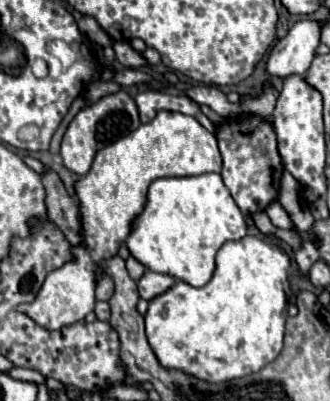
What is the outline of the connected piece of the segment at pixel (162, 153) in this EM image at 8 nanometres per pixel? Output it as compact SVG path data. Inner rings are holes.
M174 111L158 113L150 123L140 125L130 135L100 149L94 157L90 171L74 183L76 199L80 205L78 211L80 211L80 237L82 237L78 245L70 245L74 259L70 263L64 263L56 271L50 271L36 301L30 305L20 305L20 311L30 315L38 325L52 329L52 331L60 329L62 325L72 325L76 321L82 321L94 309L94 303L96 303L96 297L94 297L96 277L102 271L98 263L114 257L120 245L126 243L128 235L134 229L134 219L146 207L148 185L158 177L186 177L186 175L202 175L210 171L218 173L220 169L222 169L222 157L218 151L216 137L208 129L204 129L194 117L184 115L184 113L174 113Z

